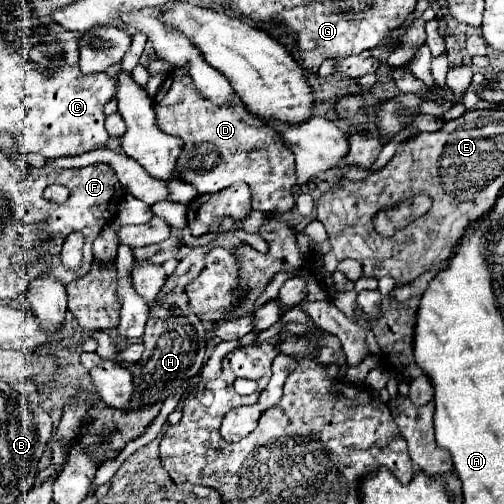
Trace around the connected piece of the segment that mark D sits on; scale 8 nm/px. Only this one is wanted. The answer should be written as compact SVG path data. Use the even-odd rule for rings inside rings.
M175 68L173 72L169 72L169 76L163 80L159 92L155 94L153 108L155 108L157 124L161 130L185 140L185 148L177 160L179 180L193 184L199 192L219 192L235 182L247 182L253 192L253 208L261 210L261 212L281 214L295 206L295 196L291 192L291 188L297 182L293 152L285 146L285 142L277 130L269 128L267 124L263 124L263 120L259 120L251 112L247 112L241 102L223 104L223 106L209 102L195 88L187 70Z

